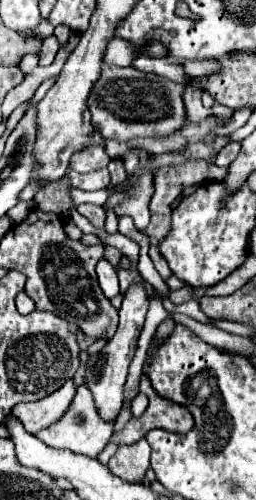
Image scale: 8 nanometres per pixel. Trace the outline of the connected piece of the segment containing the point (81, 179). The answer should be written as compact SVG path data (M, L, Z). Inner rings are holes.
M68 169L68 171L66 171L66 177L70 179L70 185L72 185L72 187L82 189L82 191L104 189L104 187L110 183L110 173L108 173L108 169L98 169L98 171L86 173L86 175L80 175L80 173L76 173L74 169Z

